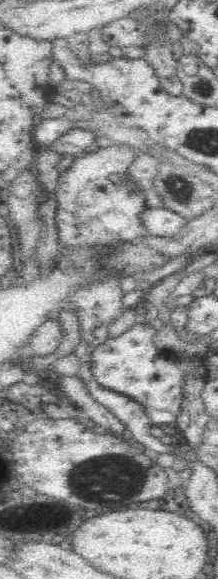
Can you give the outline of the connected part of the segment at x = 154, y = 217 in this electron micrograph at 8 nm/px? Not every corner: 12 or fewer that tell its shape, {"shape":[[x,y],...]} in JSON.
{"shape":[[155,201],[141,221],[148,234],[171,237],[188,219]]}

